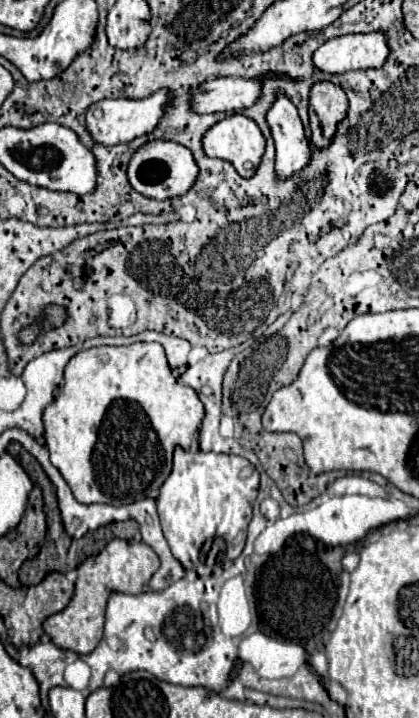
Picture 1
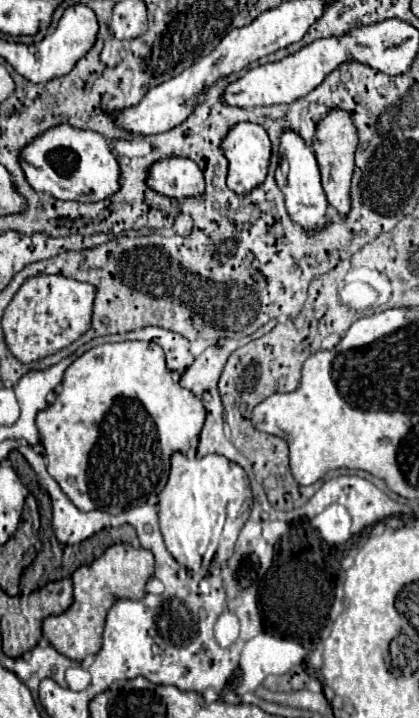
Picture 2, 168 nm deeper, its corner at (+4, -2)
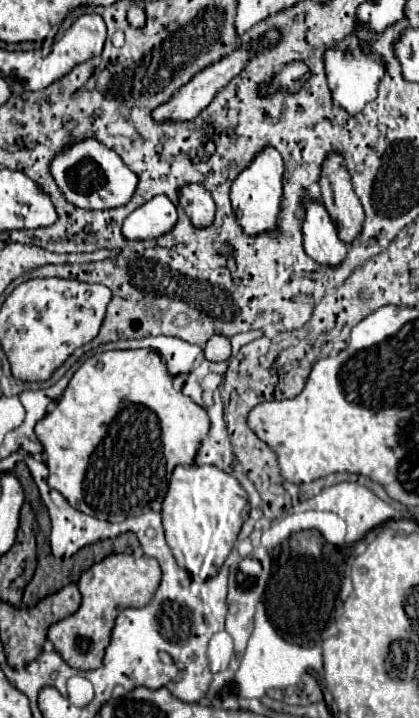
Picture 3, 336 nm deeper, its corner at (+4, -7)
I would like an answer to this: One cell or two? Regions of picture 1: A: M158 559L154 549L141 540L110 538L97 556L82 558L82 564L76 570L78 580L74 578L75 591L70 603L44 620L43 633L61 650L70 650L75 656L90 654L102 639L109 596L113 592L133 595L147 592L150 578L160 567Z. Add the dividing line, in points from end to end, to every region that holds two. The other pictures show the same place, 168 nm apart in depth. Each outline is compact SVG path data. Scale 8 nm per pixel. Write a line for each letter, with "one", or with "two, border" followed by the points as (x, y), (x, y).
A: one

